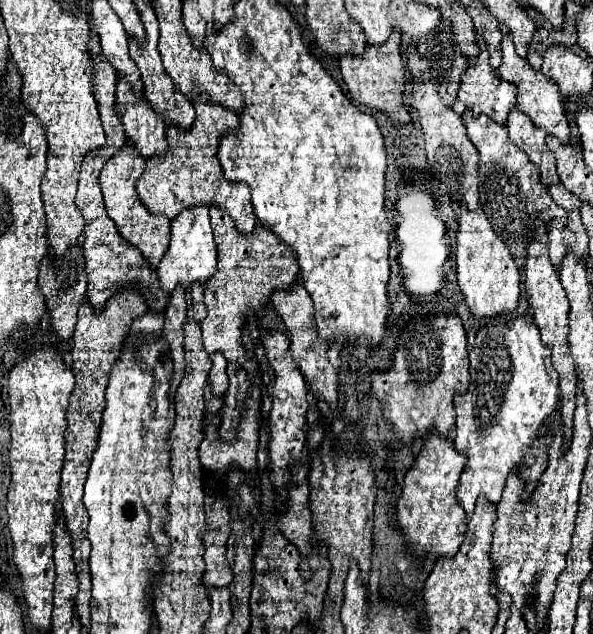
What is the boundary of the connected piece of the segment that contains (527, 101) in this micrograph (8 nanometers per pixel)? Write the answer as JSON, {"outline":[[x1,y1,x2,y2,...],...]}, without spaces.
{"outline":[[509,35,503,37,503,63,499,67,499,75,501,75,501,79,515,83,515,87,517,87,517,109,523,111,525,115,529,115,529,119,533,121,535,127,545,129,549,135,557,137,561,143,567,145,569,143,569,125,567,125,565,107,561,103,561,97,559,97,555,83,545,79,545,75,541,71,535,71,525,59,521,59,515,53,513,39]]}

